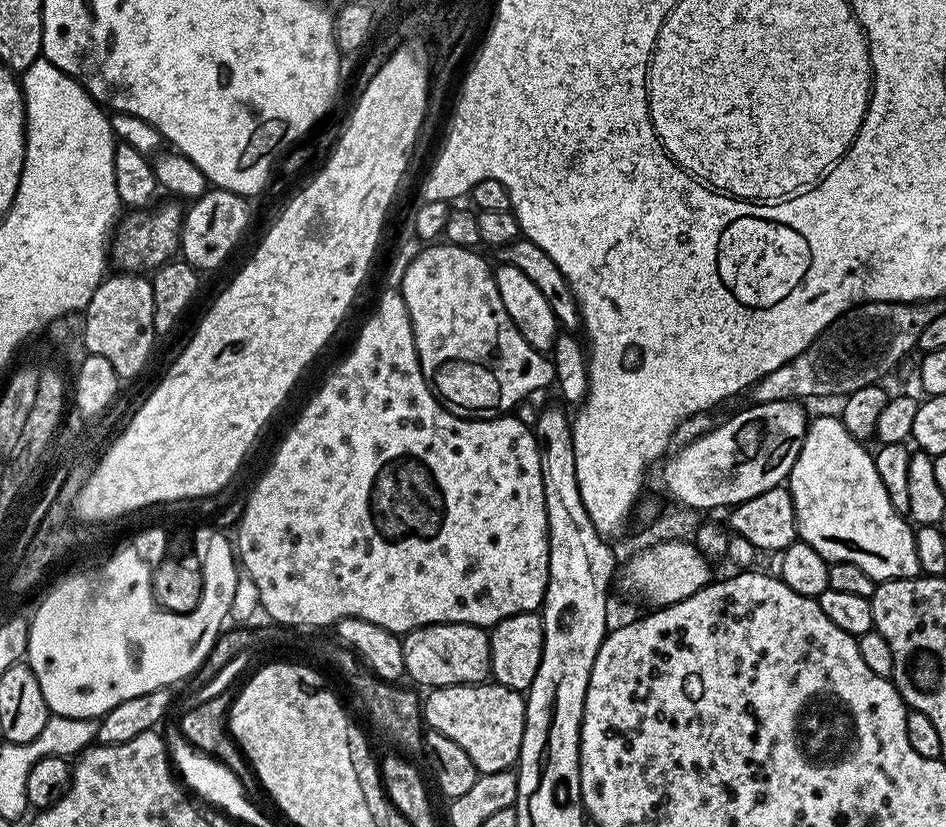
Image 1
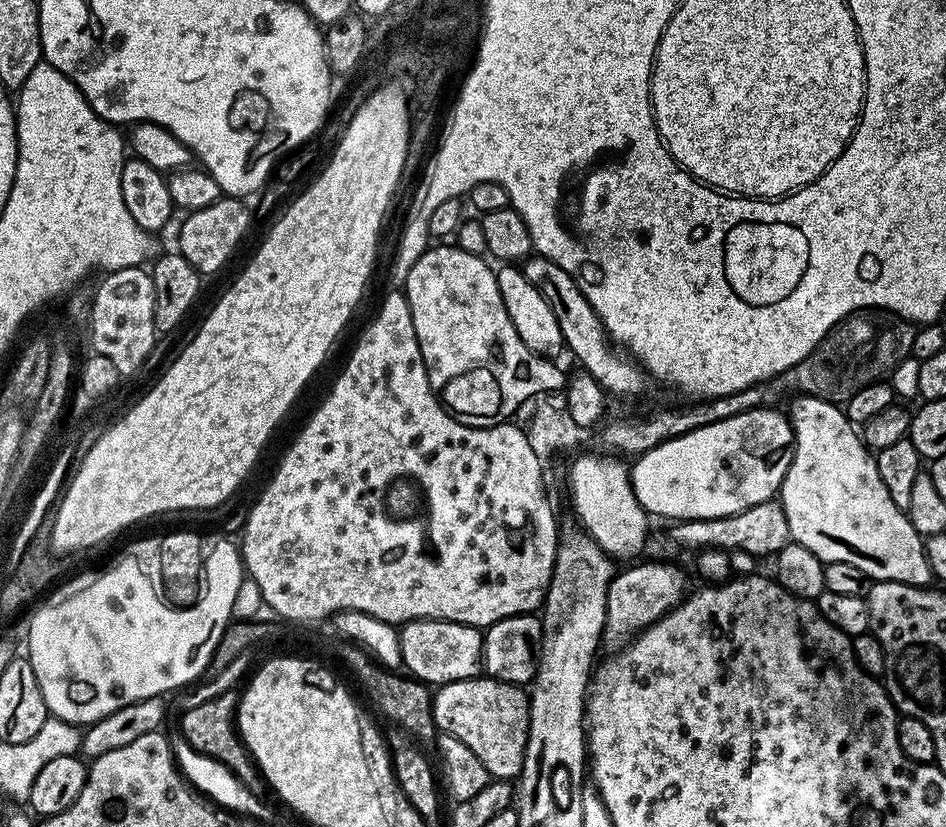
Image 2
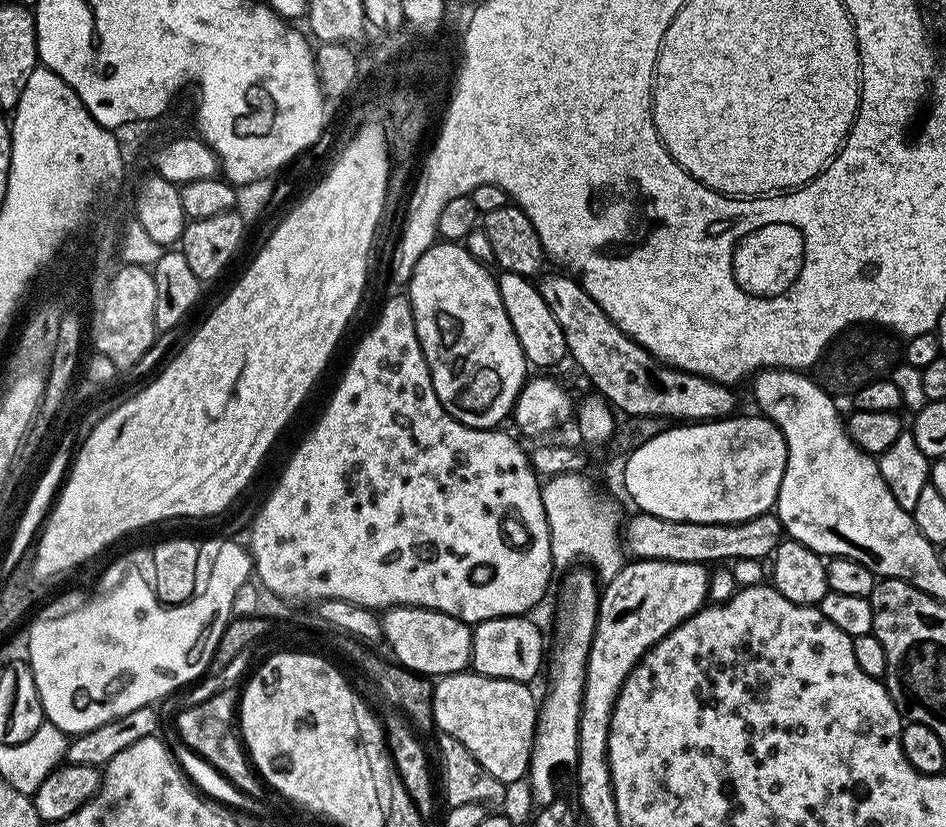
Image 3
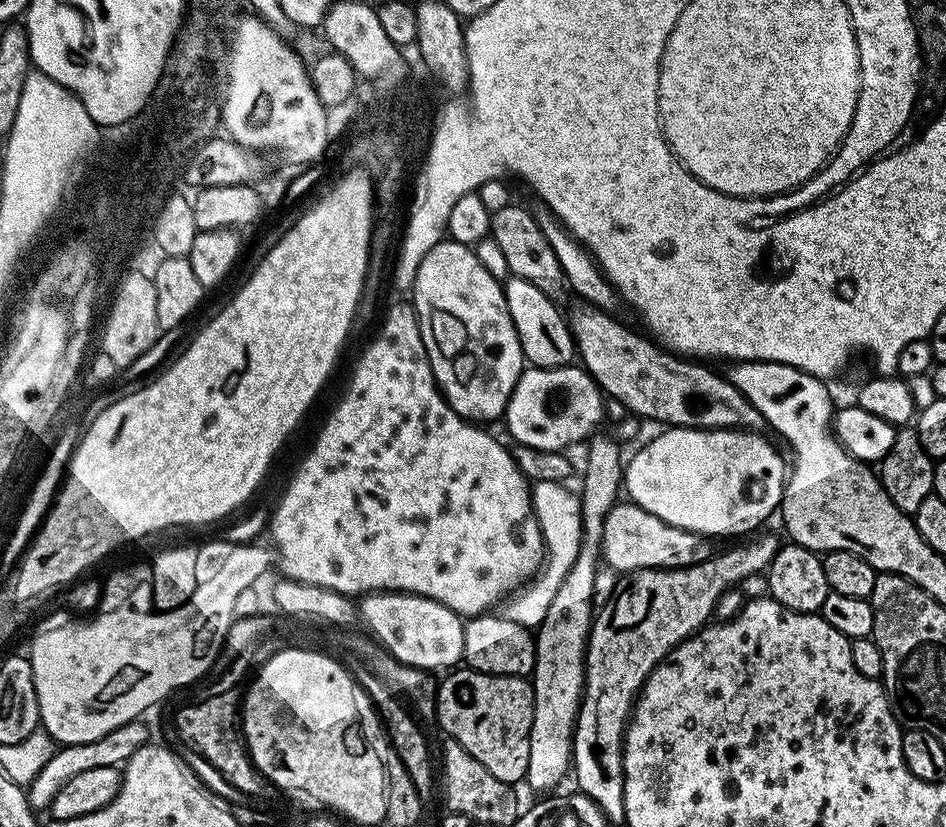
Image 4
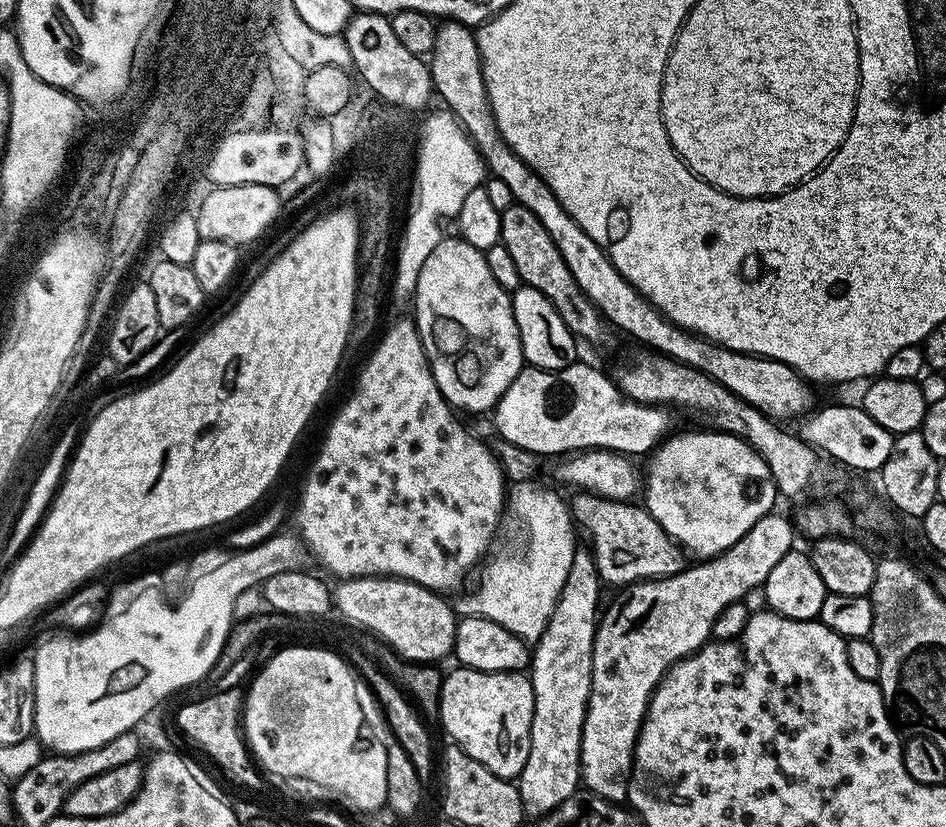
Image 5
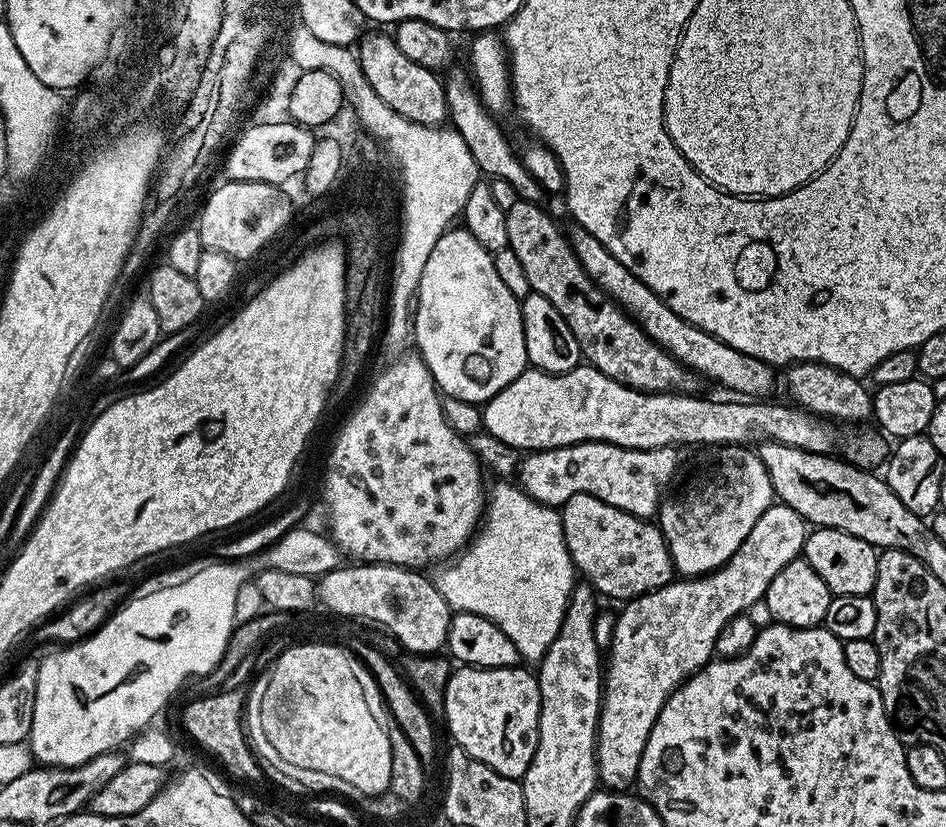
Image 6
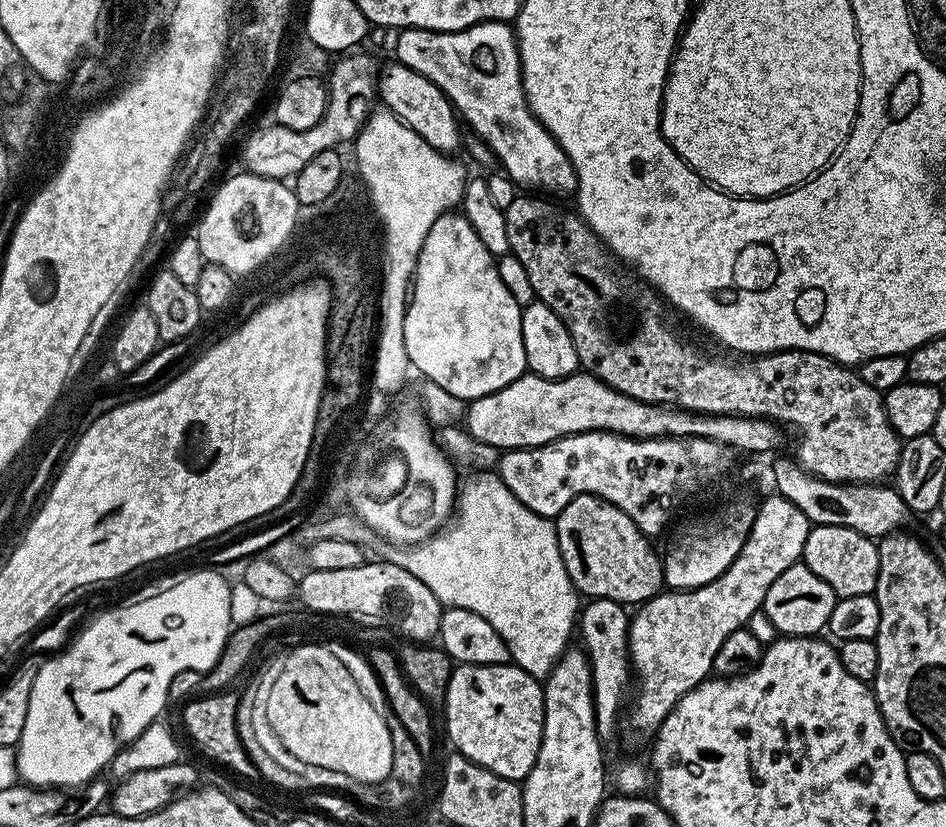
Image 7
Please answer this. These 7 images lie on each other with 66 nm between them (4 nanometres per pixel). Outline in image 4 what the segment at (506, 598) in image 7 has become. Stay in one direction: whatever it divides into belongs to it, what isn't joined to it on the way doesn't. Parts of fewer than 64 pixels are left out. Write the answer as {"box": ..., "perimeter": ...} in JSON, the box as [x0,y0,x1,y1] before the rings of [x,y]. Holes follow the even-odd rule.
{"box":[502,482,584,630],"perimeter":[[[538,482],[531,485],[532,511],[544,535],[545,558],[539,573],[532,577],[523,588],[517,588],[502,604],[502,615],[510,622],[518,622],[518,626],[529,630],[540,627],[542,618],[546,618],[546,610],[550,610],[550,602],[554,594],[558,594],[558,586],[562,586],[562,578],[570,574],[570,566],[574,566],[574,558],[578,558],[580,534],[584,531],[584,522],[580,519],[580,500],[564,484],[554,482]]]}

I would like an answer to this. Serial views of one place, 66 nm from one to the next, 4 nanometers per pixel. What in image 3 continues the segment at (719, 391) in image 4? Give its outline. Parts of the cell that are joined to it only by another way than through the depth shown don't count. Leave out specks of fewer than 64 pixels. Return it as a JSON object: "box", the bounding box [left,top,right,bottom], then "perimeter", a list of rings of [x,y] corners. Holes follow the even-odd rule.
{"box":[535,271,737,422],"perimeter":[[[563,271],[547,272],[535,281],[535,286],[542,294],[542,302],[550,306],[550,314],[554,314],[558,326],[562,326],[562,338],[566,338],[568,356],[588,375],[591,387],[608,399],[617,413],[625,417],[663,416],[669,422],[707,422],[725,419],[737,411],[736,396],[732,393],[735,391],[729,385],[719,384],[693,372],[683,372],[656,360],[604,313],[602,306],[598,306],[598,302],[586,294],[579,280]]]}

